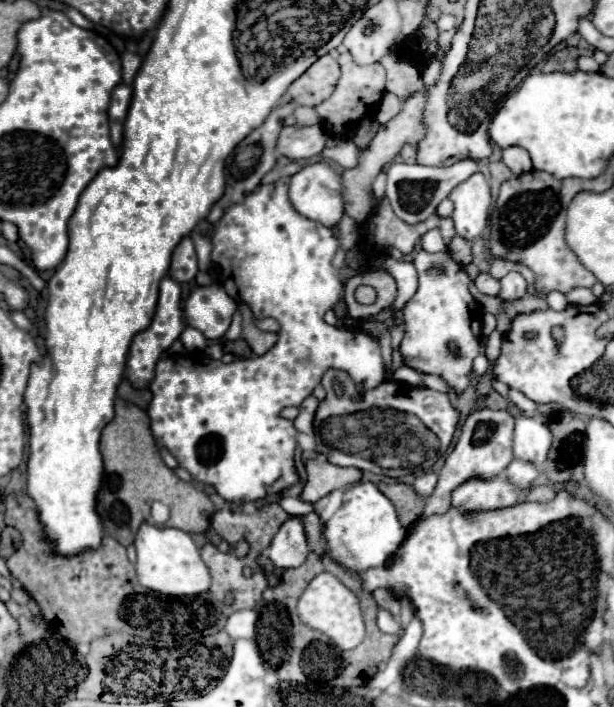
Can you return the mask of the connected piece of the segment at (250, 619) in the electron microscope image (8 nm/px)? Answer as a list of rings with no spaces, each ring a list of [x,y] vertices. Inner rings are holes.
[[[239,610],[227,618],[225,632],[237,640],[237,638],[255,638],[255,622],[257,612],[255,610]]]

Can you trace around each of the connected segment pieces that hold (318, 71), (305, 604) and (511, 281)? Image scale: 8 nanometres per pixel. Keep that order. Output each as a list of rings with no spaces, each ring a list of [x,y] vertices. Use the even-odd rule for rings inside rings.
[[[325,54],[289,86],[283,100],[313,108],[331,96],[331,92],[337,86],[339,76],[341,76],[341,70],[339,70],[337,60]]]
[[[323,572],[309,582],[309,586],[305,588],[305,592],[299,598],[297,612],[305,626],[327,634],[331,638],[331,642],[341,650],[351,650],[351,648],[359,646],[359,642],[363,640],[365,622],[363,622],[363,614],[359,610],[357,596],[329,572]]]
[[[509,272],[505,278],[501,278],[501,292],[499,300],[501,302],[515,302],[527,294],[527,282],[519,272]]]

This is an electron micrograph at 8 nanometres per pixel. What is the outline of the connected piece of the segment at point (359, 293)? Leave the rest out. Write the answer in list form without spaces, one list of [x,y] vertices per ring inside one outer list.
[[[361,285],[355,291],[355,298],[361,304],[371,304],[376,300],[376,292],[370,286]]]

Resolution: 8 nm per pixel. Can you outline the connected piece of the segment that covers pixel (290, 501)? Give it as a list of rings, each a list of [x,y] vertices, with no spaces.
[[[281,498],[279,504],[289,514],[309,514],[309,512],[313,512],[313,506],[311,504],[301,502],[301,500],[295,500],[295,498]]]

